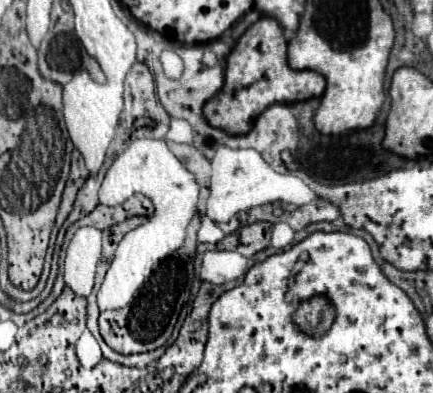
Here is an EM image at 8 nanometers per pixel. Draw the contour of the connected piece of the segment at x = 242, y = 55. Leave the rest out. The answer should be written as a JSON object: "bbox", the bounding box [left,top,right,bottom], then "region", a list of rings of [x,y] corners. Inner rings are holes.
{"bbox":[203,16,325,134],"region":[[[269,16],[259,18],[239,38],[227,56],[225,84],[217,96],[203,106],[205,120],[229,134],[247,134],[257,116],[271,104],[293,104],[309,98],[319,98],[325,90],[325,78],[313,70],[291,70],[287,66],[287,42],[283,28]]]}

